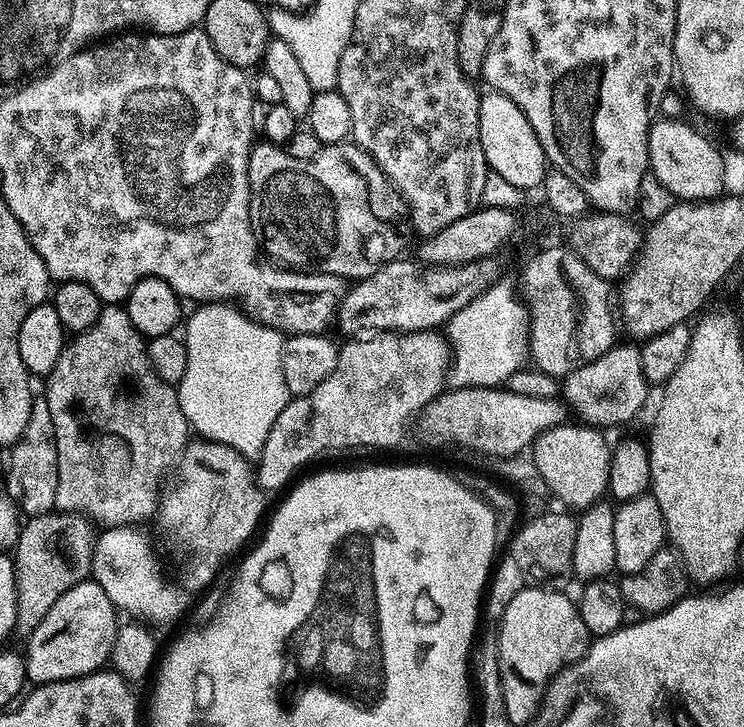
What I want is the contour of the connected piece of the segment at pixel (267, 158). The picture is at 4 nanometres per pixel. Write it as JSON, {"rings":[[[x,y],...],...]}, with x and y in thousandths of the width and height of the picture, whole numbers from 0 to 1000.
{"rings":[[[477,195],[431,202],[427,217],[415,220],[390,217],[387,208],[374,198],[340,197],[333,213],[333,249],[336,250],[336,305],[347,315],[347,330],[352,337],[353,351],[362,359],[395,374],[411,374],[426,380],[456,380],[464,387],[477,388],[501,380],[509,369],[524,362],[526,358],[539,356],[542,347],[538,345],[543,341],[543,314],[546,319],[546,282],[538,274],[536,264],[527,257],[527,252],[516,243],[511,230],[500,221],[500,213],[488,209]]]}

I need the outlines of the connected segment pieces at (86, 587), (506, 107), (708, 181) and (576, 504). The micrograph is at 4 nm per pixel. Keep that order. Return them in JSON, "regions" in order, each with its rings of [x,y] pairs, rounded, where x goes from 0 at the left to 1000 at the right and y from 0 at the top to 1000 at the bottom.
{"regions":[[[[112,798],[105,806],[89,812],[89,817],[83,817],[83,823],[78,823],[78,828],[67,834],[67,845],[62,845],[62,850],[56,850],[56,856],[51,856],[51,861],[36,876],[38,935],[52,944],[79,935],[102,935],[108,930],[121,928],[122,924],[136,923],[147,912],[156,882],[156,847],[159,849],[159,838],[148,828],[148,823],[142,823],[142,812],[137,812],[137,806],[132,806],[128,798]]],[[[652,125],[645,135],[642,151],[642,184],[648,195],[648,212],[653,212],[657,232],[675,245],[681,245],[691,256],[714,261],[724,260],[731,252],[734,221],[728,195],[723,195],[723,184],[718,184],[718,173],[707,168],[707,157],[680,135],[680,129]]],[[[887,162],[878,169],[876,175],[871,179],[871,230],[875,241],[884,245],[884,250],[890,250],[890,256],[895,256],[895,261],[901,261],[901,267],[909,270],[910,276],[914,278],[934,278],[937,275],[961,275],[964,270],[974,263],[973,259],[973,220],[968,216],[968,209],[945,187],[941,182],[934,182],[925,171],[918,171],[918,164],[894,164]]],[[[784,580],[751,583],[735,589],[714,613],[715,634],[723,641],[728,657],[734,657],[738,678],[743,684],[747,681],[755,692],[765,693],[758,695],[765,700],[788,700],[816,678],[823,616],[806,594],[810,593],[805,587]]]]}

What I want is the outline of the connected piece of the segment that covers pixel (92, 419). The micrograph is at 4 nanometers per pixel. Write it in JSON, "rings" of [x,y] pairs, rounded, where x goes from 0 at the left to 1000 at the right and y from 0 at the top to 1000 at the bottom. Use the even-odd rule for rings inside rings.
{"rings":[[[136,422],[126,448],[101,458],[87,472],[62,528],[65,535],[56,539],[56,549],[67,558],[78,624],[75,699],[83,704],[105,704],[130,722],[147,726],[188,724],[208,704],[211,708],[218,693],[215,664],[230,644],[233,648],[241,640],[255,609],[255,590],[250,569],[245,569],[241,538],[212,520],[199,491],[195,464],[188,461],[180,443],[175,443],[171,422]]]}

